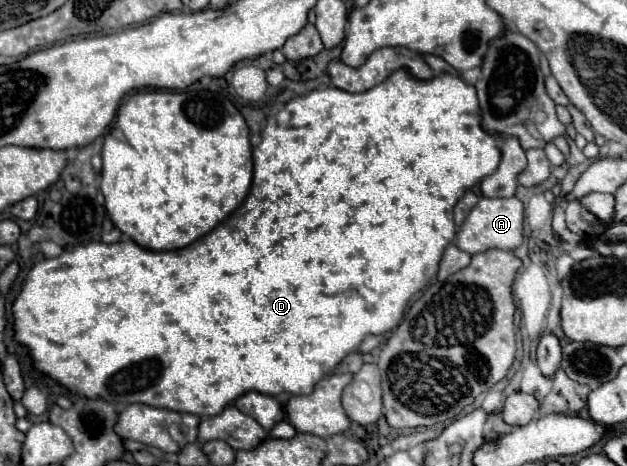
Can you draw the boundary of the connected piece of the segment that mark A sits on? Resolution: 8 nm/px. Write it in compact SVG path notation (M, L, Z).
M481 198L465 218L459 234L457 248L467 254L479 254L489 248L515 250L523 242L523 204L517 198Z

